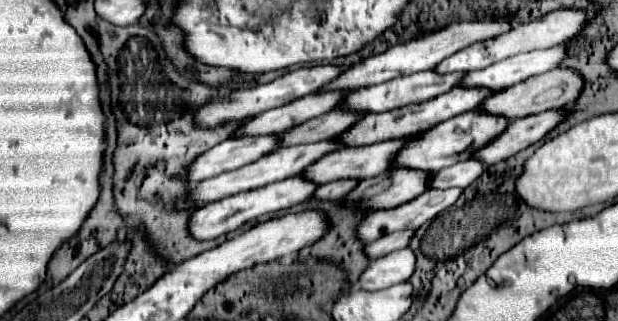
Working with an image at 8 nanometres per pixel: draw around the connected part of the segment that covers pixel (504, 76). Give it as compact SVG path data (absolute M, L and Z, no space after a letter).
M559 43L549 49L535 49L529 53L521 53L499 63L489 65L487 69L471 71L465 77L465 87L489 87L489 89L505 89L515 83L521 83L533 75L541 75L545 71L557 69L569 57L569 43Z

